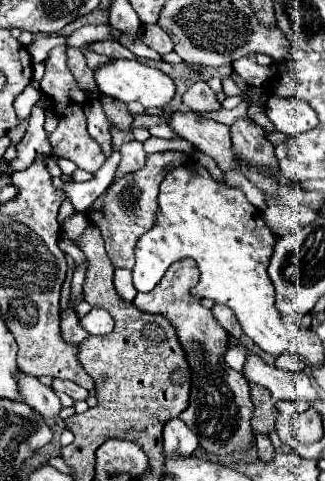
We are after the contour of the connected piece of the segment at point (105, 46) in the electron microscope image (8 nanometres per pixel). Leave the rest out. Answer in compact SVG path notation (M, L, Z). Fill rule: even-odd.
M104 40L96 42L96 44L92 44L90 46L94 52L98 52L100 55L109 55L111 54L121 54L121 57L126 59L134 59L137 58L130 50L128 50L125 46L123 46L120 42L116 42L116 40Z

